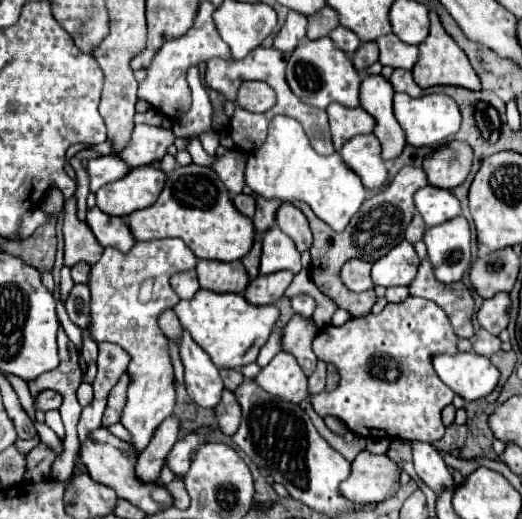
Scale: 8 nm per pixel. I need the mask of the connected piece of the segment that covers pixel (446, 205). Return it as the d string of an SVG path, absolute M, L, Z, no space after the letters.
M427 185L415 193L415 205L427 227L445 223L461 213L459 199L451 191L433 185Z

